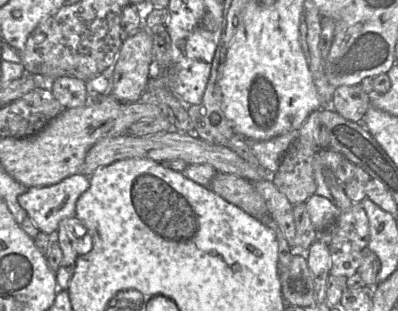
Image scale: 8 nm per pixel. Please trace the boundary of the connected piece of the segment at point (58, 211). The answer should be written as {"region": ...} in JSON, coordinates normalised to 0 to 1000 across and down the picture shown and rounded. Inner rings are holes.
{"region":[[[188,559],[133,595],[68,605],[45,650],[98,743],[126,752],[158,704],[188,695],[191,650],[224,595],[221,569]]]}

